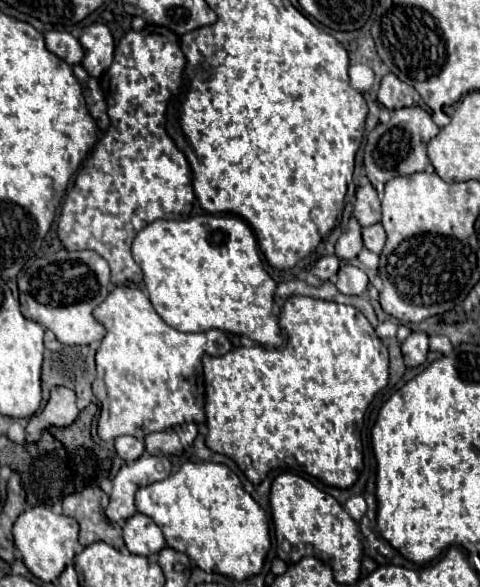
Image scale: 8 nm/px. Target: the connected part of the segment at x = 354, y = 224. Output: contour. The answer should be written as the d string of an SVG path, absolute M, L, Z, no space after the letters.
M355 217L349 219L347 227L343 229L337 245L335 245L335 255L343 261L355 259L359 255L359 251L363 249L363 239L361 239L361 225Z

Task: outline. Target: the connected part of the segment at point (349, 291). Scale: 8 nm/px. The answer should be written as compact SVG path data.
M343 263L337 273L335 285L343 295L361 295L367 291L367 275L359 267Z

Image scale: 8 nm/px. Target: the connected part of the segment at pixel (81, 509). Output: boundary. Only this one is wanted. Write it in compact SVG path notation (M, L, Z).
M97 485L85 487L81 493L67 495L63 499L63 513L77 519L79 523L79 543L83 547L93 541L105 541L115 549L121 549L121 531L117 531L101 513L103 491Z

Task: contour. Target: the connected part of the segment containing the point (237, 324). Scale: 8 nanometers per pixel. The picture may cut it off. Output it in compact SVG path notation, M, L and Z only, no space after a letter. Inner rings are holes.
M198 215L189 216L185 221L153 221L137 233L133 241L133 259L143 271L143 279L157 315L167 325L189 333L221 329L225 333L245 335L267 349L283 347L285 337L281 335L281 327L273 315L277 283L265 271L253 229L241 217Z

